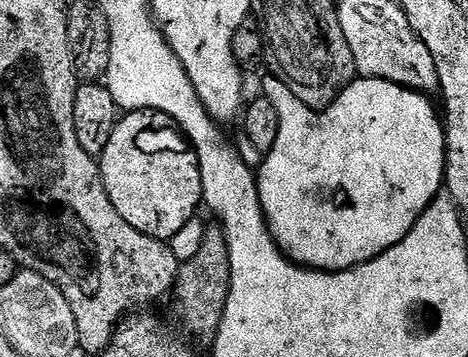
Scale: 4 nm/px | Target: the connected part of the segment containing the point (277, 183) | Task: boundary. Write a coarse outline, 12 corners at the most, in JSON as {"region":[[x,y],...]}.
{"region":[[268,75],[275,245],[343,272],[440,195],[432,97],[357,78],[329,107]]}

